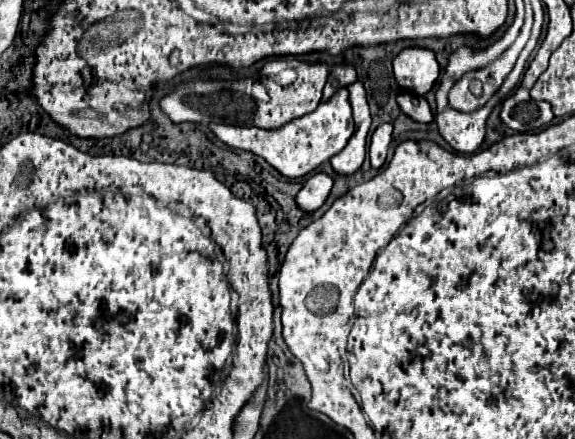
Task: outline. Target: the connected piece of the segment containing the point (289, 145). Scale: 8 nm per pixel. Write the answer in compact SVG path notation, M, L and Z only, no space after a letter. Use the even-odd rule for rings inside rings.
M343 87L331 97L329 103L321 103L313 113L299 117L275 131L265 131L259 127L247 129L247 127L235 127L235 125L209 125L209 127L229 147L251 151L263 157L281 175L295 179L311 173L315 167L319 167L323 161L329 161L347 145L349 137L353 135L353 117L351 117L347 89Z

